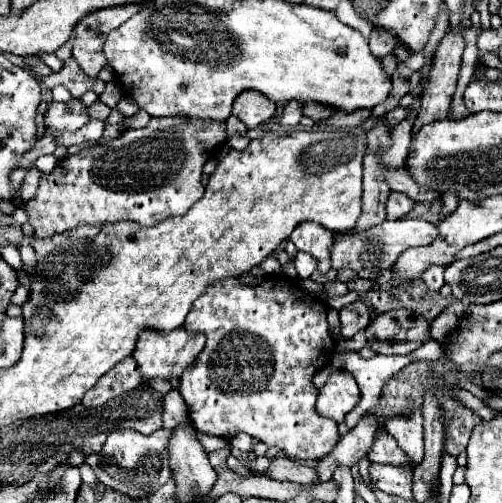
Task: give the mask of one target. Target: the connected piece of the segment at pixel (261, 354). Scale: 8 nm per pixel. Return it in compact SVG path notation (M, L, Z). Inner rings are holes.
M236 277L228 279L228 281L216 281L216 285L210 285L202 295L200 299L194 301L194 305L188 315L186 316L184 327L189 333L206 333L206 345L202 349L202 353L196 357L196 361L182 373L180 377L180 393L188 405L188 411L190 411L190 419L194 423L194 427L202 433L208 433L208 435L216 435L216 437L226 437L226 439L232 439L234 435L238 435L240 431L264 441L266 445L276 445L278 449L282 449L290 459L322 459L326 457L338 443L340 439L340 431L338 431L338 425L336 421L332 421L330 417L324 417L316 411L314 403L316 403L316 397L318 397L318 389L314 387L312 383L312 377L322 369L322 365L326 367L330 363L330 357L334 355L334 339L330 335L330 327L328 327L328 321L326 321L326 313L328 313L328 307L324 301L320 299L312 299L312 297L306 297L304 291L300 287L296 287L294 283L282 279L268 279L268 281L262 281L260 285L242 285Z

